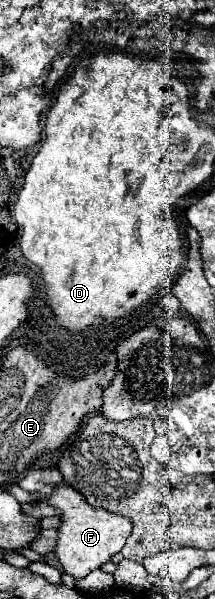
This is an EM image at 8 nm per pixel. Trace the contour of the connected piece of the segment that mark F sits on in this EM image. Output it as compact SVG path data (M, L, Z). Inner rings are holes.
M55 484L51 496L41 496L37 492L31 492L31 498L33 502L49 504L61 512L59 514L61 526L57 528L57 544L53 548L53 554L63 566L63 570L73 578L83 578L91 570L109 562L109 558L125 546L125 540L133 528L129 518L89 506L85 498L79 492L75 492L69 484Z

